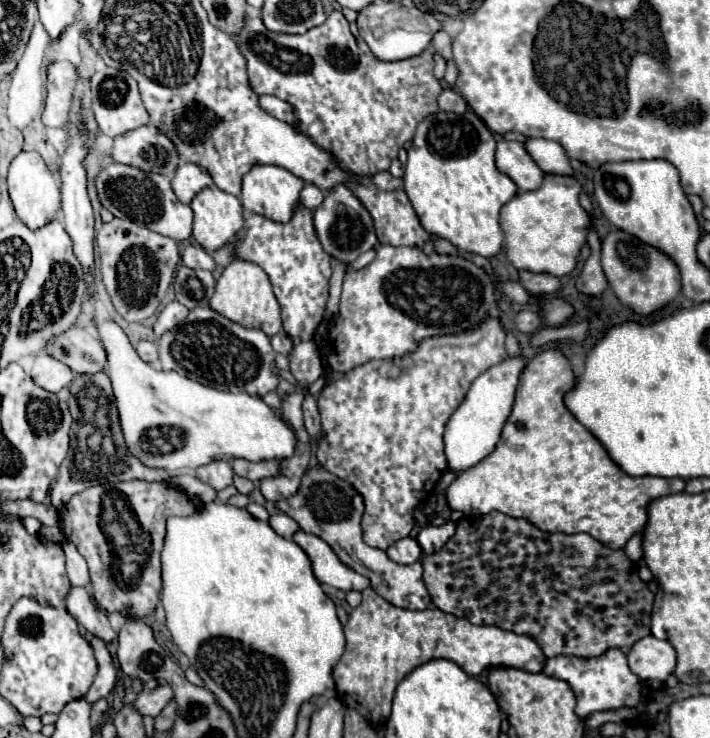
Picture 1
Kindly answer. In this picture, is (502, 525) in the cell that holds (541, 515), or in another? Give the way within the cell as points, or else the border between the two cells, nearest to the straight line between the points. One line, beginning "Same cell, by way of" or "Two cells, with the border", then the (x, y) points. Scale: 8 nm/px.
Two cells, with the border (486, 515), (490, 514), (490, 512), (501, 512), (506, 516), (511, 516), (513, 519), (527, 520), (530, 524), (533, 524), (533, 527), (551, 533)

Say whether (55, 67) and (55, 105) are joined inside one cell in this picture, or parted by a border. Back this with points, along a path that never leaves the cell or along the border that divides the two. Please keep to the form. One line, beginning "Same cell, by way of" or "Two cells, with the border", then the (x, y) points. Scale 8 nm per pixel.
Same cell, by way of (60, 93)

